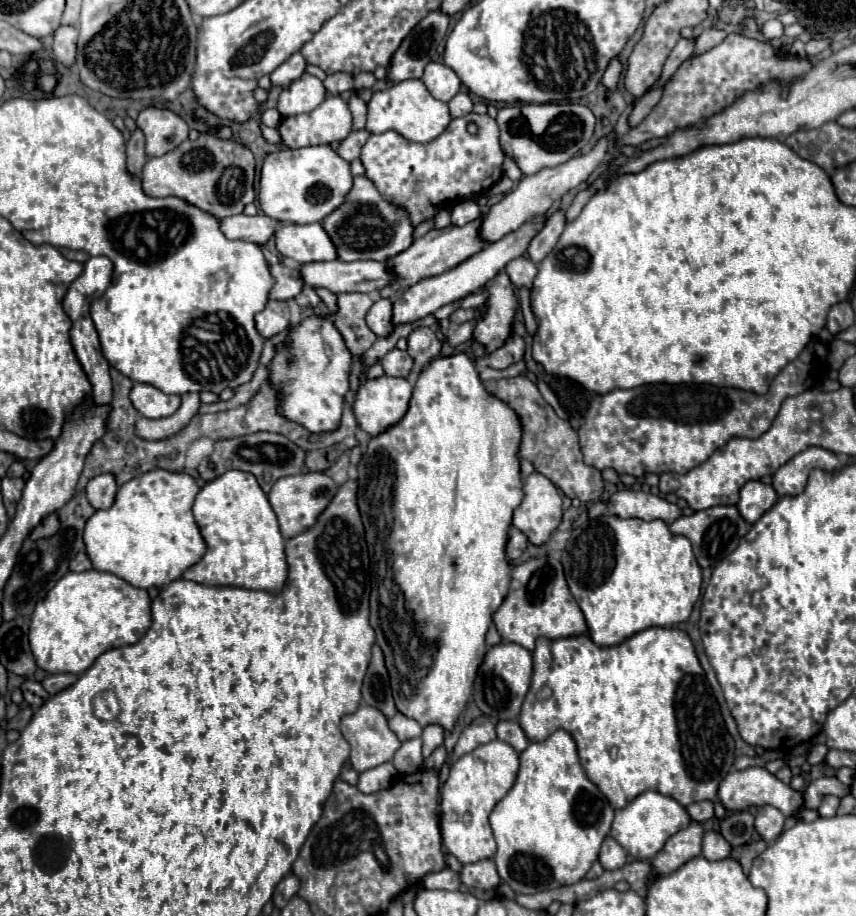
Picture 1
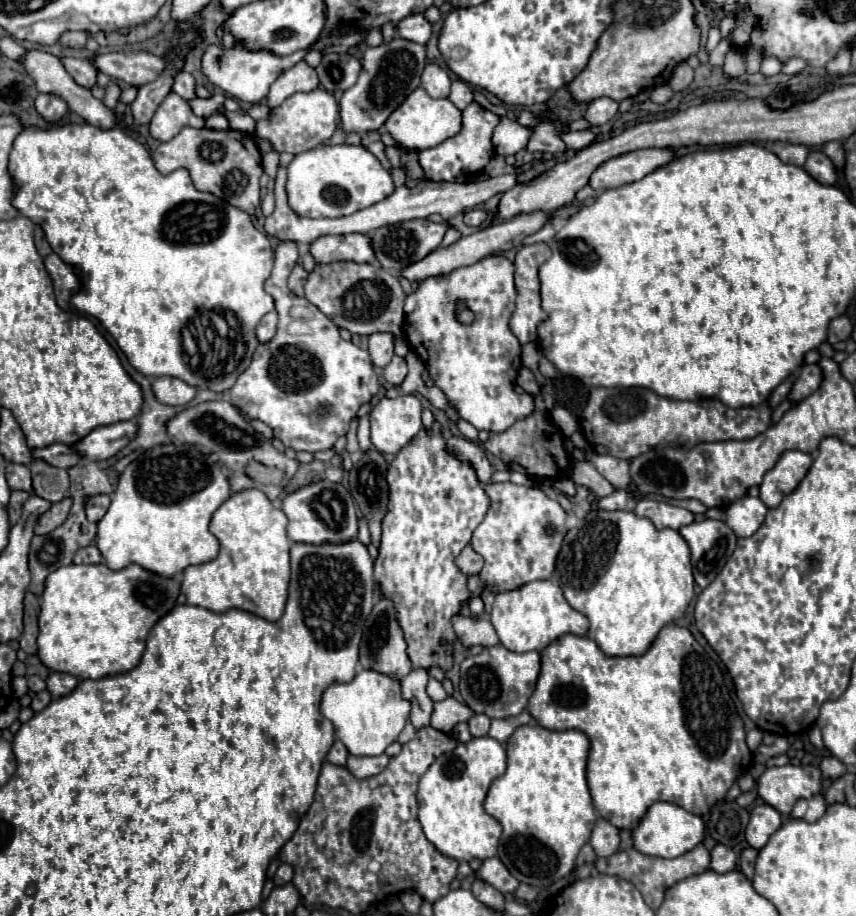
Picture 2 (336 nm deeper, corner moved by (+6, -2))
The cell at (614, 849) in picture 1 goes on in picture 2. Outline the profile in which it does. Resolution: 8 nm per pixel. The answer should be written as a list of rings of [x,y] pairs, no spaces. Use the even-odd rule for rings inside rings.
[[[598,818],[594,828],[592,828],[590,844],[592,844],[596,856],[612,856],[618,850],[618,844],[620,844],[618,828],[614,828],[608,820]]]

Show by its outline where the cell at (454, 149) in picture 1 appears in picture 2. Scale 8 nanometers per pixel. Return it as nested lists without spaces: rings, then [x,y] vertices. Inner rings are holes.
[[[472,102],[464,108],[464,120],[462,120],[462,132],[454,138],[448,138],[436,148],[428,148],[420,152],[420,166],[426,172],[428,180],[446,180],[452,182],[458,174],[478,174],[488,164],[488,160],[494,154],[492,146],[492,130],[498,124],[498,116],[486,108],[482,108],[478,102]]]

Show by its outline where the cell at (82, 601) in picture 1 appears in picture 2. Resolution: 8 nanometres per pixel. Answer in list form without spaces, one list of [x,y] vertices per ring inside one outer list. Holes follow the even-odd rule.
[[[106,564],[62,566],[46,578],[46,588],[40,596],[38,656],[50,670],[66,672],[80,680],[124,674],[140,664],[150,628],[176,606],[176,598],[180,594],[180,578],[154,574],[138,564],[130,564],[122,570],[110,570]]]

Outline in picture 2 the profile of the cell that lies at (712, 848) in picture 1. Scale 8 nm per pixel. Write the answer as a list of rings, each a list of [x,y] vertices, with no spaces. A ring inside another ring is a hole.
[[[716,844],[716,846],[712,848],[710,868],[712,868],[714,872],[720,872],[720,874],[734,870],[734,868],[736,868],[736,854],[734,854],[730,848],[726,848],[724,844]]]

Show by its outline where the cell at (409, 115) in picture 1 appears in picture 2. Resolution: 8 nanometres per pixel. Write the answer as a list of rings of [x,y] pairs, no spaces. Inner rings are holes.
[[[416,88],[386,120],[386,130],[400,144],[400,148],[426,150],[442,144],[444,140],[456,136],[462,130],[462,112],[448,100],[434,100],[422,88]]]

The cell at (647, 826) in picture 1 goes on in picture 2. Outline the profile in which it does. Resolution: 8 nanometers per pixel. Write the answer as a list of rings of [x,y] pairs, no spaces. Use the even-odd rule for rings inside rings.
[[[656,802],[648,808],[646,816],[632,830],[632,840],[634,840],[634,848],[640,850],[642,854],[658,856],[658,858],[678,858],[704,840],[704,822],[700,816],[694,816],[676,804]]]

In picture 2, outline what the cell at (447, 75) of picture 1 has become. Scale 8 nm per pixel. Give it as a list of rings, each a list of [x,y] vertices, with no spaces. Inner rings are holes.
[[[428,64],[422,72],[422,88],[432,98],[448,98],[448,94],[450,94],[450,76],[438,64]]]

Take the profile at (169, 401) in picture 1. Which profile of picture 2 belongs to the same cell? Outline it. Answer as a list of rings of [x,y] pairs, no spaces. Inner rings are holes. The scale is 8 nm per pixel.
[[[162,376],[156,378],[152,382],[154,394],[162,404],[170,404],[170,406],[184,406],[188,402],[192,402],[192,398],[196,396],[196,388],[186,384],[184,380],[178,380],[174,376]]]

